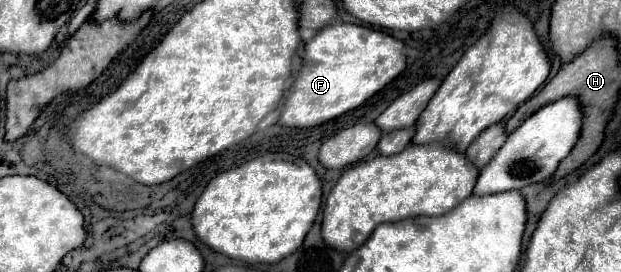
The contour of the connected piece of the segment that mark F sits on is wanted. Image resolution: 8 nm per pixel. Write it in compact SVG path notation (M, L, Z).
M351 23L329 25L305 43L305 63L283 105L279 123L299 129L327 123L363 105L397 79L405 71L405 65L405 43L389 33Z

